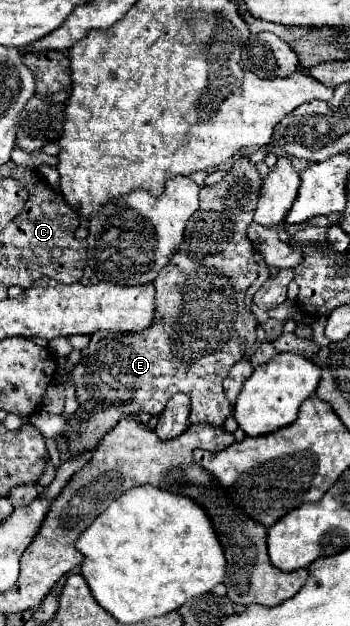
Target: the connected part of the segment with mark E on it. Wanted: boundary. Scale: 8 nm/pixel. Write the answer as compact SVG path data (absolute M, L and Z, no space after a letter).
M239 158L219 184L203 186L199 192L199 210L189 218L185 238L179 250L155 278L157 322L149 330L137 334L97 332L95 336L91 336L89 346L81 350L83 360L75 366L71 380L77 384L77 400L79 406L87 410L89 420L81 420L81 426L85 430L83 436L67 436L71 454L93 450L97 442L123 416L135 416L141 410L149 414L161 414L167 400L177 392L183 392L191 398L191 424L223 426L225 420L233 414L233 404L225 398L221 382L225 374L231 370L231 366L241 360L243 346L247 350L257 340L257 320L245 308L245 292L257 280L257 264L253 260L253 244L247 238L247 226L253 220L259 190L261 176L257 168L249 162L249 158Z

